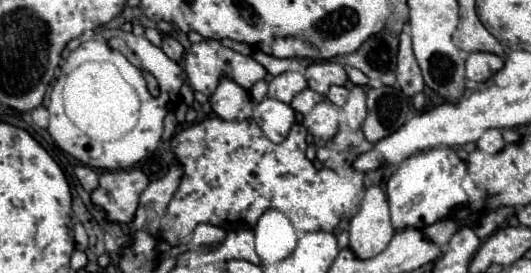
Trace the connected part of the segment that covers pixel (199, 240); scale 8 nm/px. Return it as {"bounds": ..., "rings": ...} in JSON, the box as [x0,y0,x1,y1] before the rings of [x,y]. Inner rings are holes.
{"bounds":[192,223,226,245],"rings":[[[202,223],[194,229],[194,237],[192,241],[196,245],[212,245],[212,243],[220,243],[224,241],[226,237],[226,231],[220,229],[220,227],[214,227],[214,225],[208,225],[208,223]]]}

